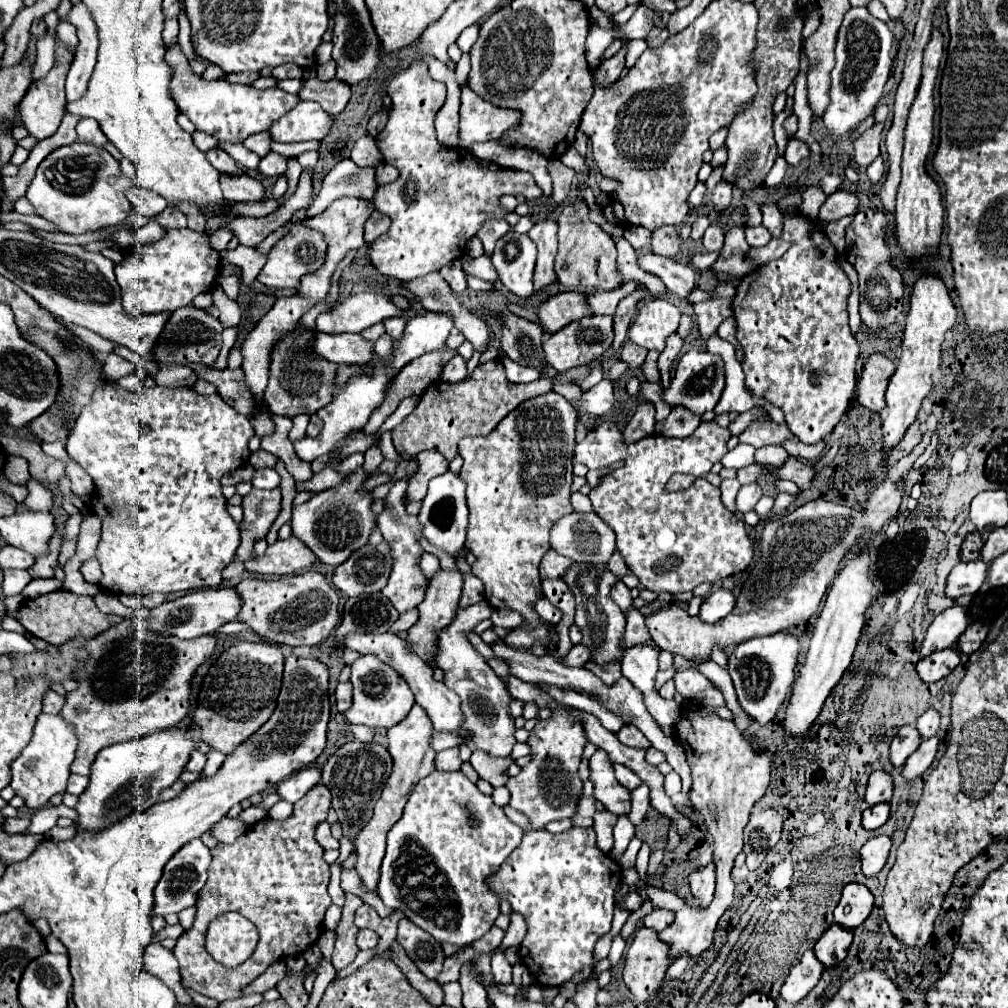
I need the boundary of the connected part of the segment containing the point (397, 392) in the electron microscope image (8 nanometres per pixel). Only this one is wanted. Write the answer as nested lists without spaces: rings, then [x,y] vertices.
[[[441,348],[437,352],[427,352],[427,354],[411,360],[393,380],[383,406],[373,412],[373,416],[369,418],[369,422],[365,426],[365,432],[377,432],[381,428],[381,424],[397,410],[397,406],[403,398],[413,396],[413,394],[421,396],[423,390],[427,390],[433,382],[439,380],[441,368],[451,358],[453,358],[453,350]]]

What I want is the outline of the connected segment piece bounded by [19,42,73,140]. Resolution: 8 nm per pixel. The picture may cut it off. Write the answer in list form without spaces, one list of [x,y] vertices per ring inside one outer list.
[[[59,42],[55,46],[55,66],[49,70],[49,74],[35,82],[35,86],[31,86],[27,90],[27,94],[23,96],[23,100],[19,102],[19,116],[21,116],[21,124],[23,128],[29,132],[29,136],[43,140],[49,138],[51,134],[55,134],[59,122],[65,116],[65,74],[73,62],[73,54],[67,52]]]

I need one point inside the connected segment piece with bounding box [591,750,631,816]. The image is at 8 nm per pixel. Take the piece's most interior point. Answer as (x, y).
(615, 798)

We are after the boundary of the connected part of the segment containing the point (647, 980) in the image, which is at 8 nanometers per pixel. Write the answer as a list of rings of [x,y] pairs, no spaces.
[[[639,928],[625,950],[623,982],[639,1004],[649,1004],[665,980],[669,968],[667,944],[659,942],[657,932]]]

